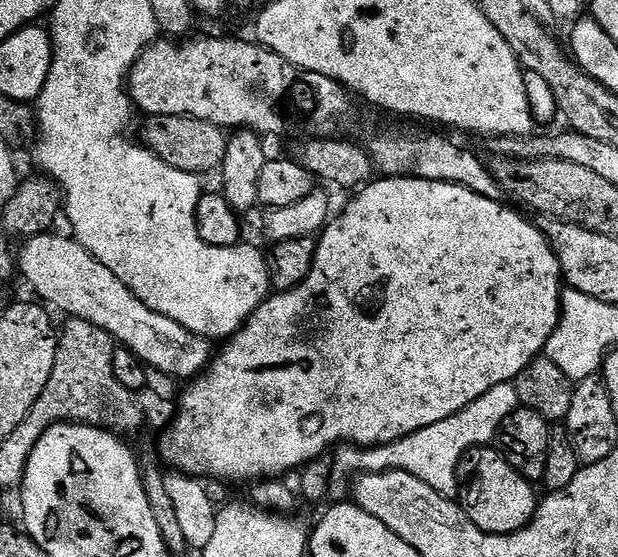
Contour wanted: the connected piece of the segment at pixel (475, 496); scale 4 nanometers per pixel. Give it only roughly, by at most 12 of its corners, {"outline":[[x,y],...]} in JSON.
{"outline":[[499,452],[464,487],[463,509],[485,534],[514,534],[539,494]]}

